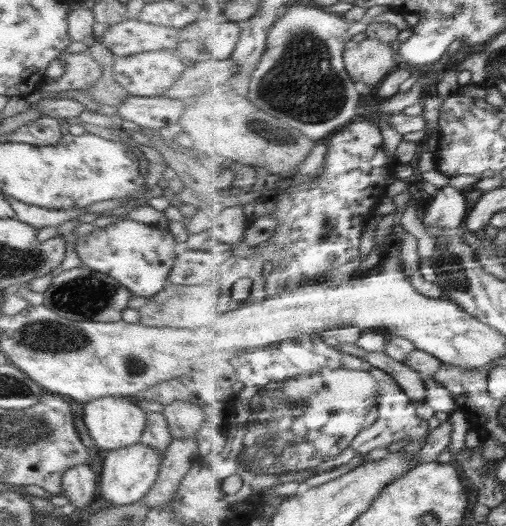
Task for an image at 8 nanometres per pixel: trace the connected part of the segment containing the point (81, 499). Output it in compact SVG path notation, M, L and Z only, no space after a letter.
M89 463L76 465L63 474L62 491L75 507L85 507L98 497L97 473Z

